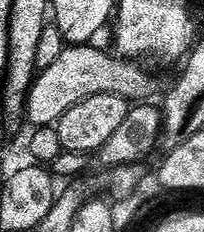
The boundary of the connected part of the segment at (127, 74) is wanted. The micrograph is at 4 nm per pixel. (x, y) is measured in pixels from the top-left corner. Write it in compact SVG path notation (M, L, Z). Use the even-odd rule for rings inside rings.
M67 44L63 48L54 63L47 69L41 70L35 76L30 92L26 97L25 120L31 121L34 127L50 127L59 121L64 115L64 111L68 111L80 103L84 98L92 95L100 95L101 93L114 93L118 97L127 99L142 99L146 92L150 89L150 77L141 69L139 62L134 59L127 59L125 56L115 55L113 52L105 53L102 49L93 49L93 44L74 45Z

